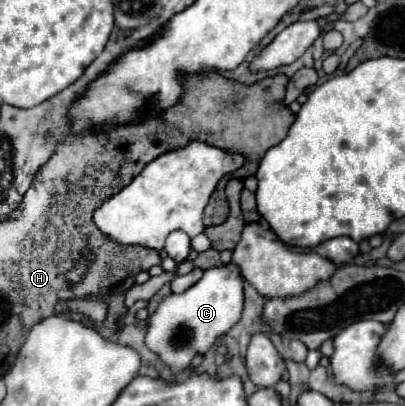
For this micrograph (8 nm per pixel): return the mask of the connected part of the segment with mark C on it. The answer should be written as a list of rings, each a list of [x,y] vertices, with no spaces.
[[[229,265],[211,267],[201,281],[183,293],[167,295],[147,319],[145,345],[171,369],[173,375],[185,371],[195,355],[207,353],[239,319],[243,311],[243,277],[239,269]]]

